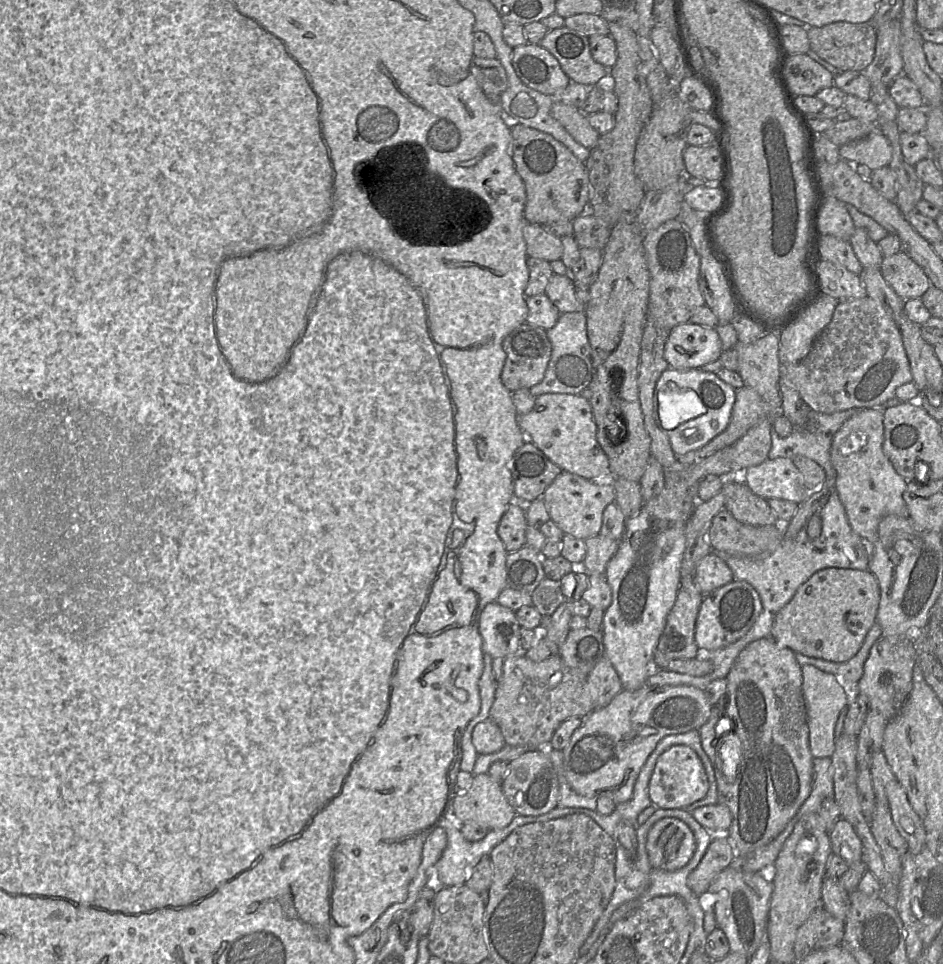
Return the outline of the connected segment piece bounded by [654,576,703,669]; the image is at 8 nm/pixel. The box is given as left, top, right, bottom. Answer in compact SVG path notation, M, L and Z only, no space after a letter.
M694 576L681 578L675 603L655 647L657 669L665 669L673 660L696 658L695 621L702 599L703 594L697 589Z

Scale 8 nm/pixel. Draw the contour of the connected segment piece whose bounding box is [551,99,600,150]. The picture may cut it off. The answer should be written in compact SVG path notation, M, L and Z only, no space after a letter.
M554 99L551 115L583 147L588 150L595 147L600 135L576 107Z

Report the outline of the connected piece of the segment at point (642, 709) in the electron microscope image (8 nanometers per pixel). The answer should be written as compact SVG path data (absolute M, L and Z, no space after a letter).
M653 686L629 691L623 689L605 707L593 710L573 733L563 751L563 773L571 788L579 795L595 798L611 797L615 804L631 799L639 772L658 742L665 736L700 728L711 716L712 705L704 692L694 686Z

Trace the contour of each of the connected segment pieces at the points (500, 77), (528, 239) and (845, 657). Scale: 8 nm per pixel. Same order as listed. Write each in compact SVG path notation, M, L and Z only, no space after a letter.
M473 56L470 71L489 99L499 99L501 94L507 89L506 71L497 58Z
M525 222L522 232L528 257L549 263L561 260L563 254L561 239L546 231L544 226Z
M824 568L800 585L792 599L776 614L770 637L794 653L846 662L856 655L876 622L879 601L879 584L870 571Z

